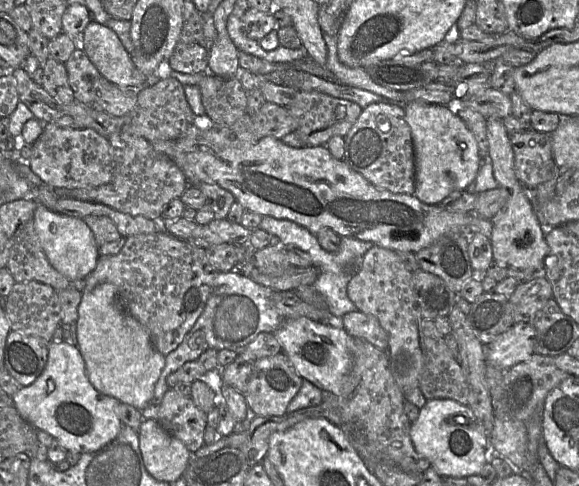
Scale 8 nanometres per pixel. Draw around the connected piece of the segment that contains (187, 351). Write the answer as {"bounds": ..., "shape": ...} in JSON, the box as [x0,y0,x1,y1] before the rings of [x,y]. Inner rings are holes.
{"bounds":[139,271,285,420],"shape":[[[238,271],[218,273],[203,312],[182,343],[165,356],[165,366],[155,385],[154,395],[146,407],[139,410],[142,418],[157,420],[164,394],[170,389],[166,378],[186,362],[197,361],[200,355],[208,349],[216,351],[228,349],[238,353],[260,333],[274,333],[285,321],[285,318],[277,312],[273,304],[273,293],[272,289],[256,283]]]}

